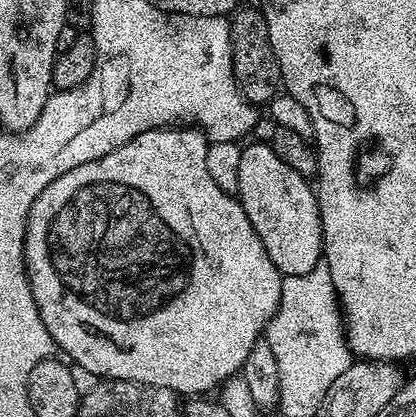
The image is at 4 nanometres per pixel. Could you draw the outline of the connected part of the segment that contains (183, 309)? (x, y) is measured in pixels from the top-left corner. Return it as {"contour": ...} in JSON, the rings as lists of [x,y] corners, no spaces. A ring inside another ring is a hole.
{"contour":[[[196,126],[151,128],[134,138],[130,138],[130,142],[118,146],[110,154],[106,154],[94,162],[86,162],[82,166],[74,166],[74,170],[66,170],[66,174],[54,178],[54,182],[50,182],[50,186],[46,186],[42,190],[42,194],[38,194],[38,198],[34,198],[32,209],[28,215],[28,225],[24,231],[24,268],[28,271],[28,282],[29,288],[32,291],[32,298],[38,308],[38,314],[48,331],[49,341],[57,349],[60,347],[65,352],[63,355],[77,369],[79,369],[78,367],[85,368],[90,375],[96,376],[92,378],[125,380],[126,382],[134,382],[135,384],[169,388],[171,392],[177,393],[184,398],[200,398],[205,394],[215,393],[231,376],[237,375],[243,369],[244,363],[246,362],[246,354],[250,354],[250,350],[254,350],[254,342],[258,342],[265,335],[264,327],[267,324],[269,327],[273,323],[276,311],[278,310],[278,302],[280,301],[280,282],[282,279],[280,271],[274,266],[274,262],[270,262],[270,254],[266,254],[266,246],[262,246],[262,238],[258,238],[254,226],[250,226],[250,218],[246,218],[246,210],[242,210],[239,199],[233,193],[222,190],[222,186],[218,186],[218,182],[214,182],[214,178],[210,178],[210,173],[206,170],[206,150],[208,149],[209,143],[208,137]]]}

